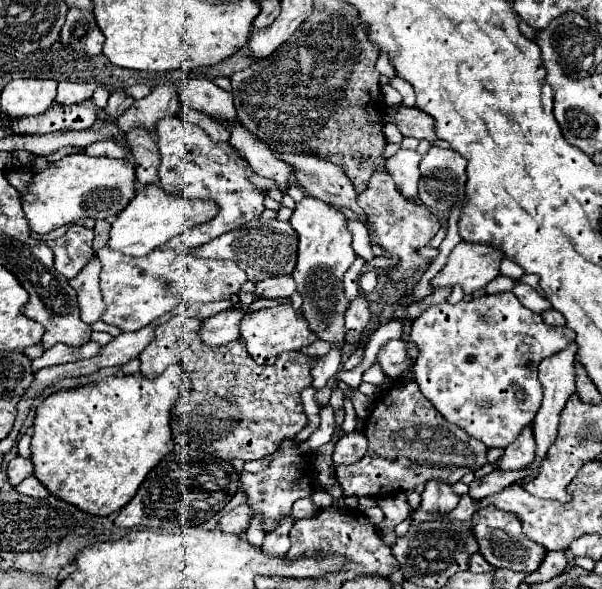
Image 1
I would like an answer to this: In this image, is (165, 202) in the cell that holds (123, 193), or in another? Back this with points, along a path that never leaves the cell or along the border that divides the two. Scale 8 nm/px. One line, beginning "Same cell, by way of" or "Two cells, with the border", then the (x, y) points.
Two cells, with the border (111, 221), (115, 220), (117, 215), (127, 207), (129, 201), (135, 196), (136, 188)

